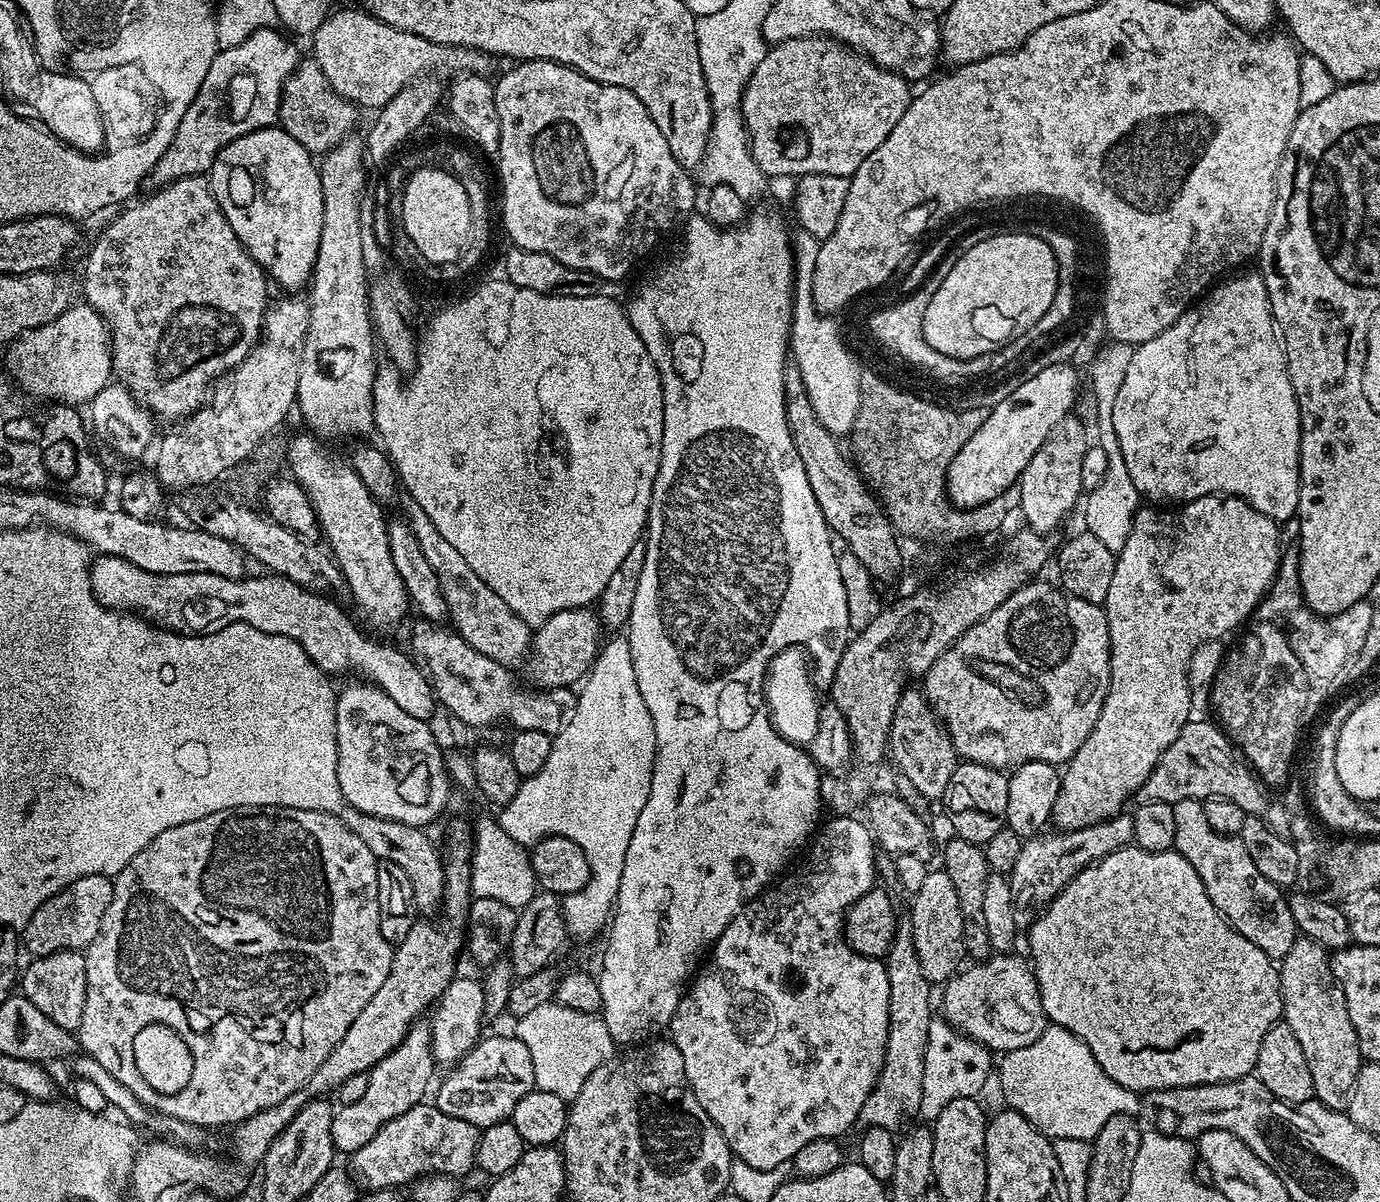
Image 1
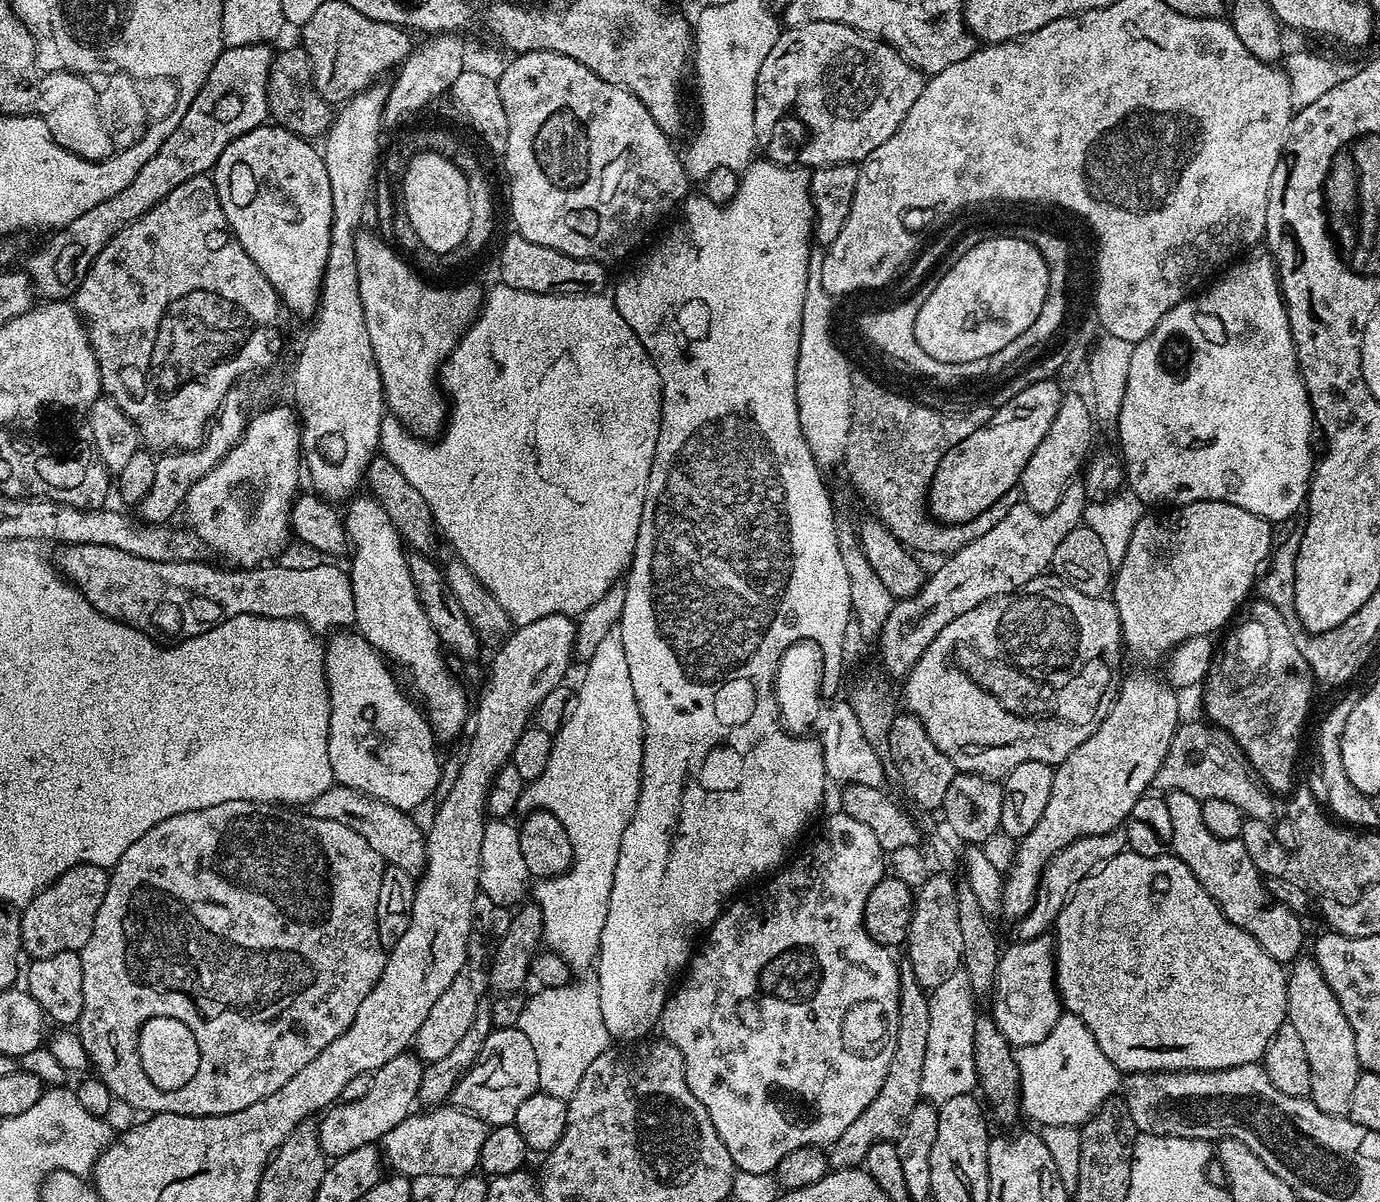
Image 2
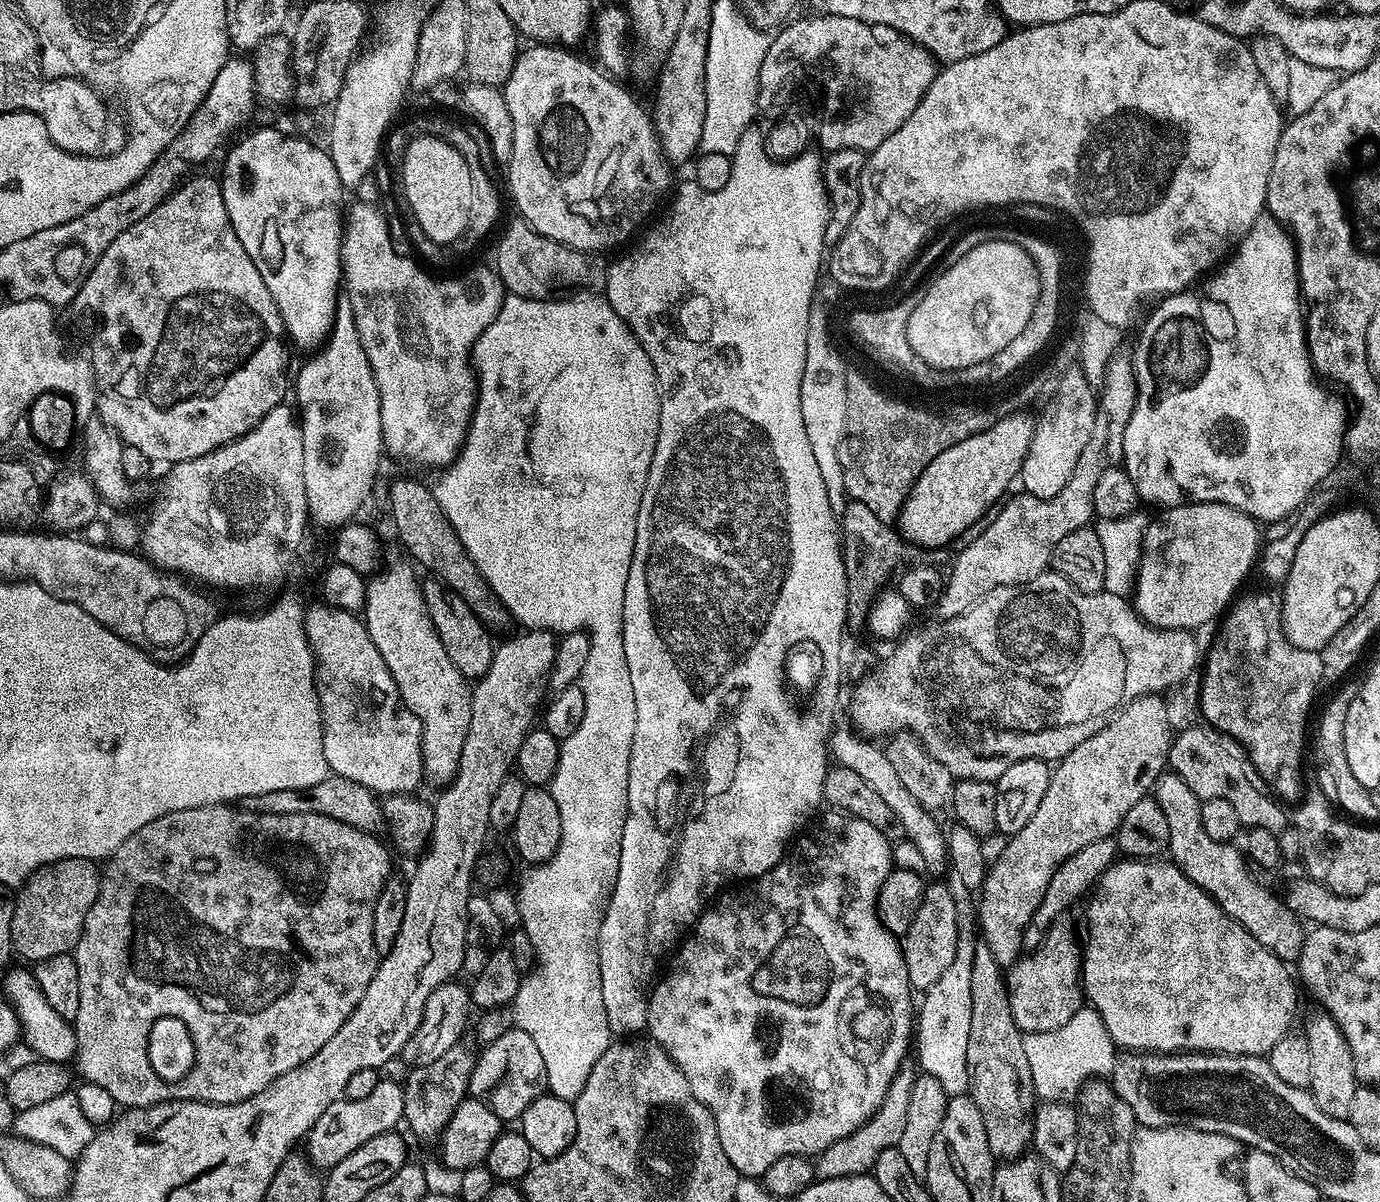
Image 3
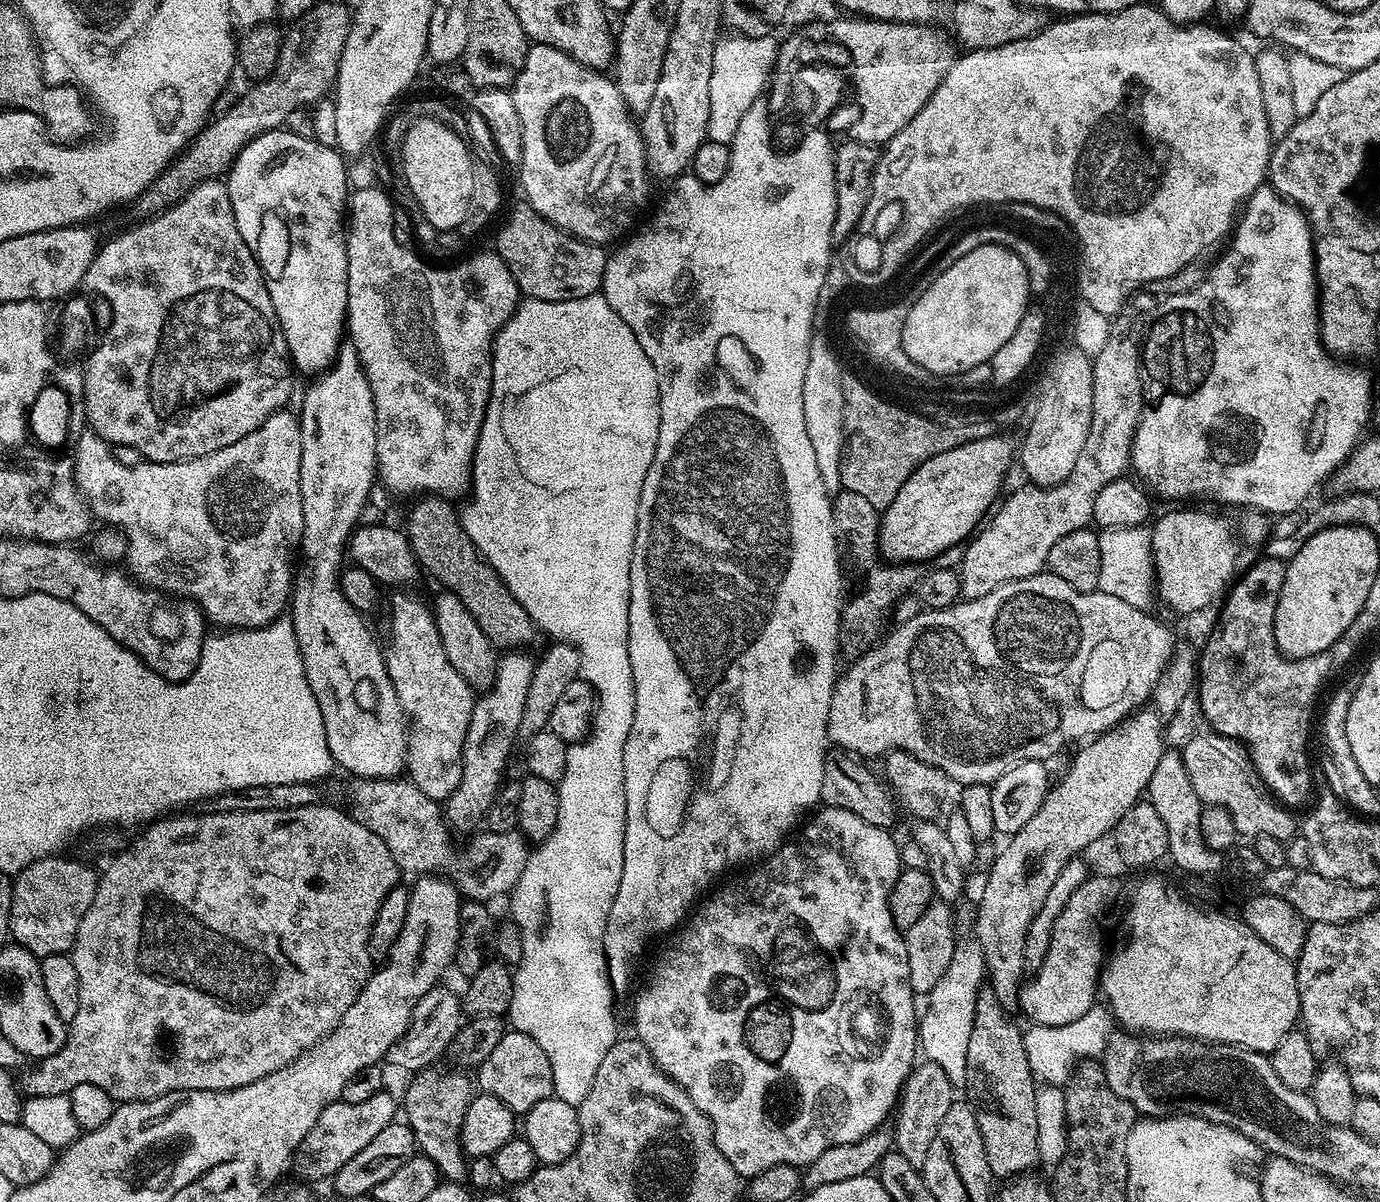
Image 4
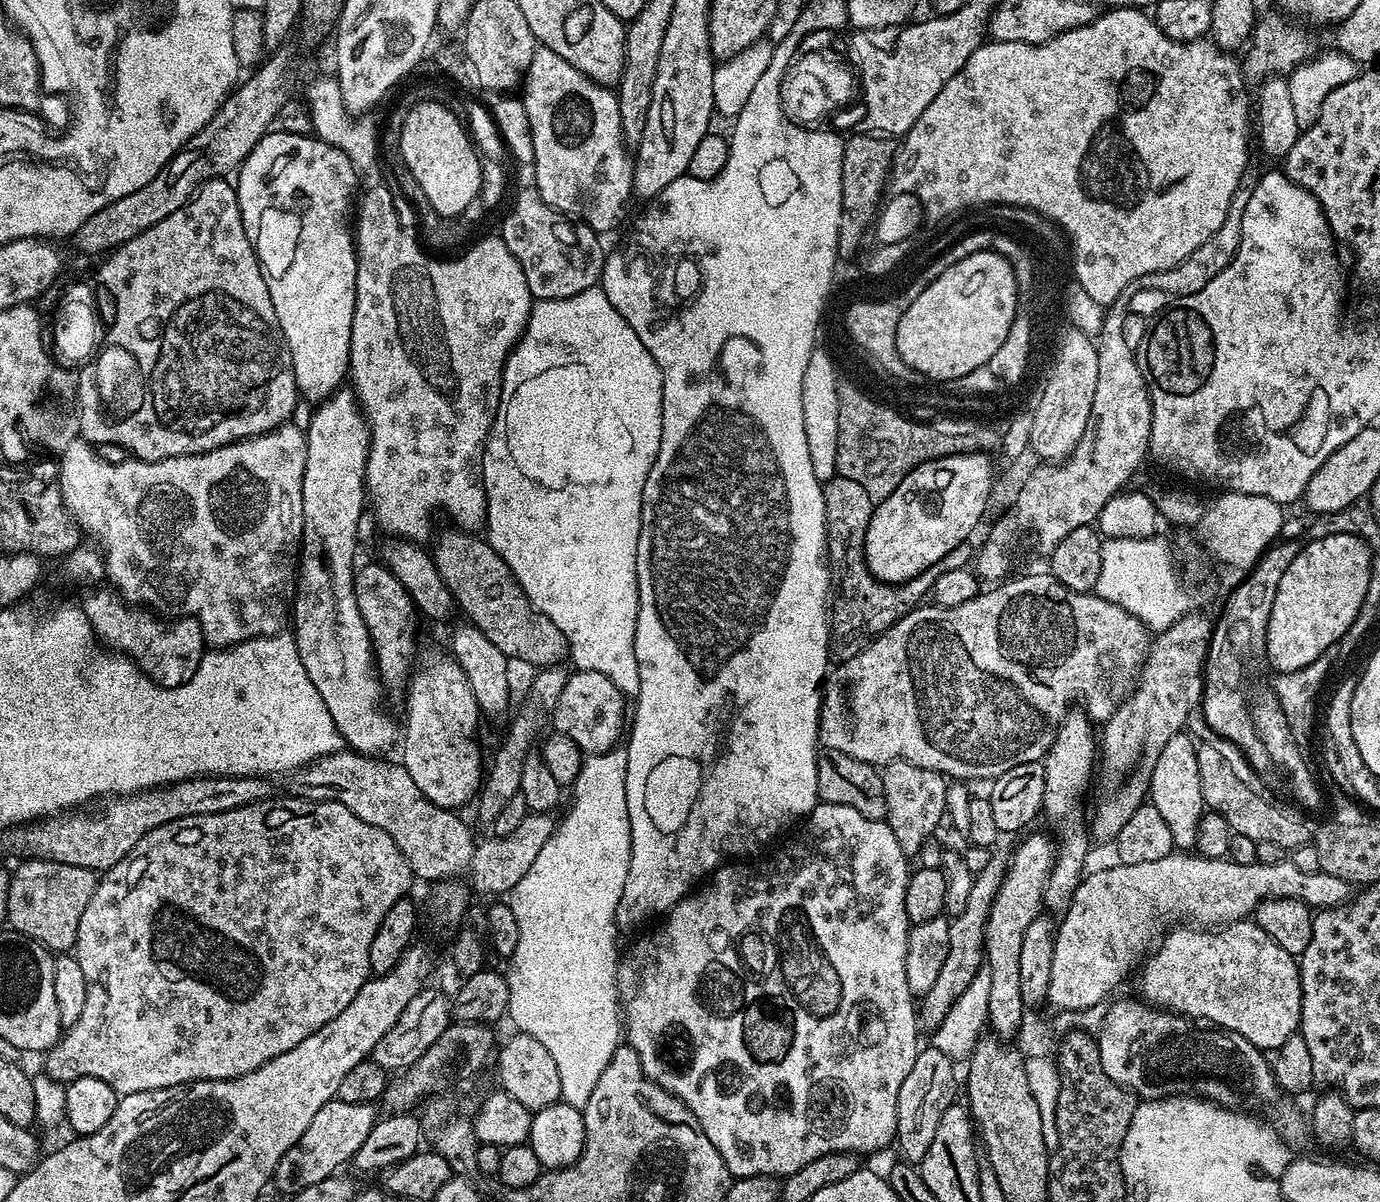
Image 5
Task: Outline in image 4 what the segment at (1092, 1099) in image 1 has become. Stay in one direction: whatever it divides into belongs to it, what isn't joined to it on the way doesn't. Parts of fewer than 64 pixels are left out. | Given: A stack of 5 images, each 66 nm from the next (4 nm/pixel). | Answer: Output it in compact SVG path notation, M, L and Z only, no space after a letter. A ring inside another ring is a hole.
M1102 1002L1092 1005L1086 1014L1064 1026L1031 1025L1024 1032L1027 1060L1033 1075L1047 1085L1063 1085L1079 1060L1096 1058L1103 1055L1108 1044L1116 1019L1110 1006ZM1113 1024L1113 1025L1112 1025Z

